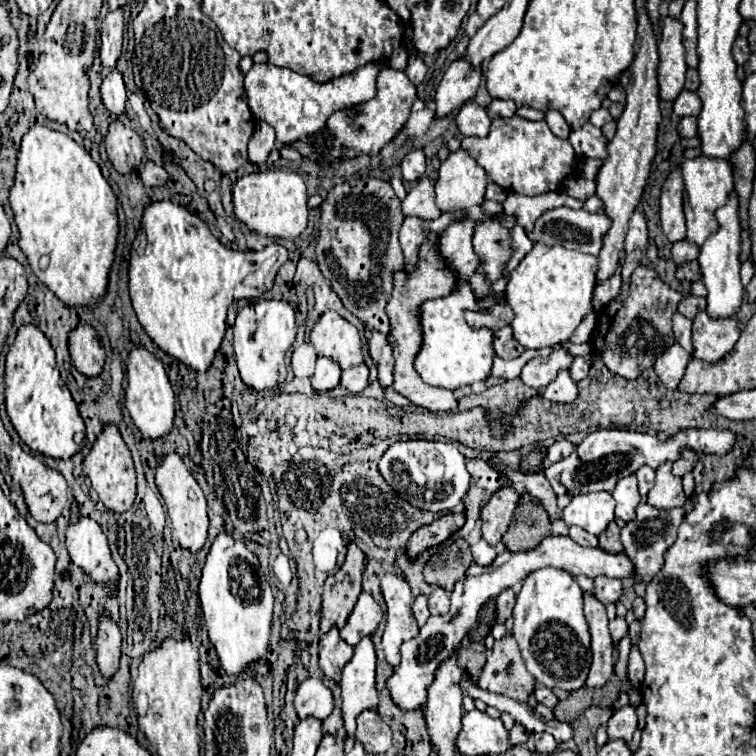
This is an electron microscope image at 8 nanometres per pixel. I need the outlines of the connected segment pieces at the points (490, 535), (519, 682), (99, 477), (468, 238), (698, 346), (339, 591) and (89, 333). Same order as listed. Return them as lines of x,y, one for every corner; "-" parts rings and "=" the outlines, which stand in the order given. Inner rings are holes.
504,486
498,492
492,494
492,498
486,502
482,508
480,520
482,520
482,538
490,544
496,546
502,536
506,534
512,518
514,518
514,508
518,502
518,494
514,488
=
510,634
498,640
488,652
478,686
482,690
504,694
520,702
526,702
528,694
534,692
534,678
528,674
516,640
=
104,424
102,432
98,434
96,442
92,444
90,452
86,454
82,462
86,478
90,478
92,490
98,494
98,500
112,512
126,512
134,504
134,494
136,494
136,472
134,472
134,462
132,454
120,434
120,430
114,424
=
462,220
462,222
448,226
440,234
440,250
444,250
444,258
448,258
448,262
452,262
452,268
458,272
458,278
462,278
462,280
468,280
482,264
482,258
474,252
474,246
472,246
474,230
476,230
476,220
=
700,312
692,320
692,356
704,362
718,362
734,348
738,336
740,330
734,322
716,322
706,312
=
352,540
342,568
326,578
322,592
322,624
320,630
326,634
332,626
342,628
348,614
352,612
358,594
362,592
364,552
=
80,324
72,328
68,334
68,350
70,350
70,358
74,366
78,368
78,372
86,376
96,376
102,372
106,354
92,326

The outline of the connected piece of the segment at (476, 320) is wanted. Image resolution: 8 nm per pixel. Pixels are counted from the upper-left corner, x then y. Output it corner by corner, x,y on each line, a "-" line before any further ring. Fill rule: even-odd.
502,302
502,304
496,304
492,308
488,308
486,312
466,312
466,320
470,326
476,326
476,328
490,328
490,330
498,330
500,326
506,326
512,322
512,308

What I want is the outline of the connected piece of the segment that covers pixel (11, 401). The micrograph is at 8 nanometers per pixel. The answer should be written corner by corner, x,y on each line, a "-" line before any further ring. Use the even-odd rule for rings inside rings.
22,324
6,356
6,412
20,438
36,452
52,458
70,458
82,448
84,420
70,390
60,382
56,356
46,334
34,324

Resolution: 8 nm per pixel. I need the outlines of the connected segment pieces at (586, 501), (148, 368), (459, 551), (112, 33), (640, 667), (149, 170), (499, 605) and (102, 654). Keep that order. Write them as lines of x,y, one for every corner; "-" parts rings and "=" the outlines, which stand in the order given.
608,492
578,494
564,508
564,522
568,526
580,526
586,532
598,536
614,520
614,498
=
136,346
126,360
128,370
128,386
126,386
126,410
130,412
134,424
144,434
144,438
156,440
172,430
174,420
174,392
172,384
166,376
164,364
144,346
=
458,538
450,546
444,546
430,556
430,560
424,566
424,580
450,592
454,584
460,578
464,578
464,570
470,566
470,562
472,554
468,542
=
112,10
102,20
100,28
102,44
100,44
100,60
104,66
114,68
116,60
122,52
122,36
124,36
124,10
=
632,646
629,654
629,661
627,667
627,676
630,682
639,687
642,685
645,675
645,664
638,649
638,646
=
146,162
144,168
140,170
140,178
146,186
162,186
168,180
168,174
162,166
156,166
154,162
=
506,588
498,598
496,598
496,616
498,620
508,620
512,616
512,608
514,608
514,600
516,600
516,594
512,588
=
100,614
94,648
96,648
96,660
100,672
106,678
110,678
116,672
120,660
120,628
108,614

